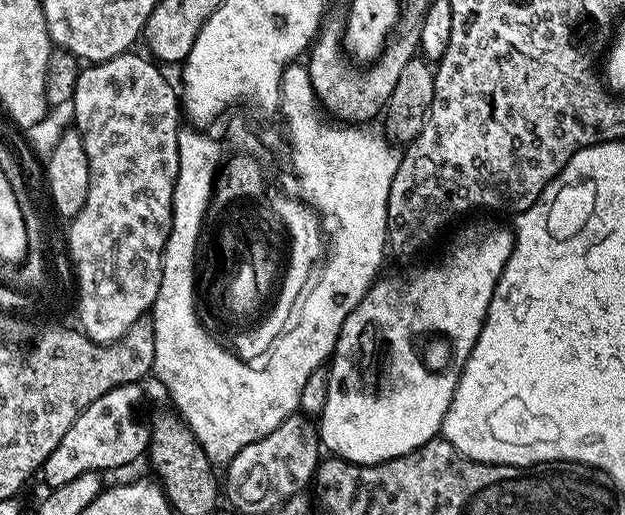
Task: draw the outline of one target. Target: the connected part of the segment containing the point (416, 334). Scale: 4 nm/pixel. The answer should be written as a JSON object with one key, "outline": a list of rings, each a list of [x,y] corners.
{"outline":[[[485,218],[489,219],[481,219],[478,223],[469,223],[458,233],[457,240],[450,245],[449,252],[442,257],[441,263],[433,263],[430,267],[423,268],[422,271],[413,271],[410,273],[409,279],[405,275],[393,275],[390,279],[378,278],[372,289],[363,297],[363,301],[359,301],[359,305],[355,305],[355,309],[351,309],[347,321],[343,321],[343,329],[339,333],[331,362],[328,364],[327,405],[323,405],[319,416],[319,438],[324,450],[330,456],[346,459],[352,463],[382,463],[388,459],[403,457],[403,453],[411,453],[415,449],[419,449],[419,445],[438,438],[439,432],[442,430],[444,415],[453,400],[461,370],[465,367],[467,357],[483,329],[489,302],[495,293],[495,285],[507,265],[507,257],[511,257],[513,248],[514,228],[496,223],[493,220],[496,218]]]}

